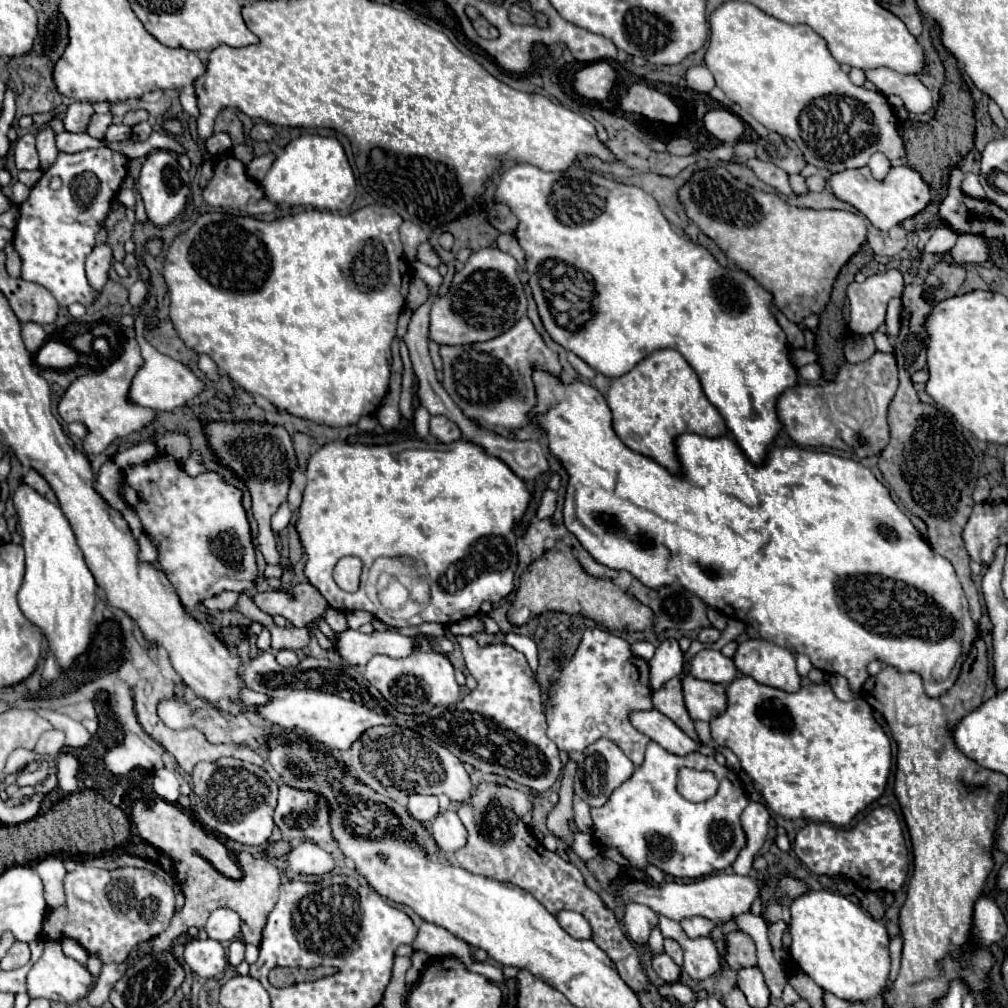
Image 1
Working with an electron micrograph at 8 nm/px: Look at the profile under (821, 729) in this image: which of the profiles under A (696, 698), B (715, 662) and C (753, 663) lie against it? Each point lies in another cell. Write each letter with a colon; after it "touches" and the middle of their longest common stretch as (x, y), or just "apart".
A: touches (726, 705)
B: touches (733, 680)
C: touches (769, 685)

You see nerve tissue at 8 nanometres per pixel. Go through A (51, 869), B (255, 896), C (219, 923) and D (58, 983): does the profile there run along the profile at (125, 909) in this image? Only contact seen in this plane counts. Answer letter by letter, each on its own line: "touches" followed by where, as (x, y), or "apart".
A: touches (63, 892)
B: touches (162, 932)
C: apart
D: touches (52, 940)

